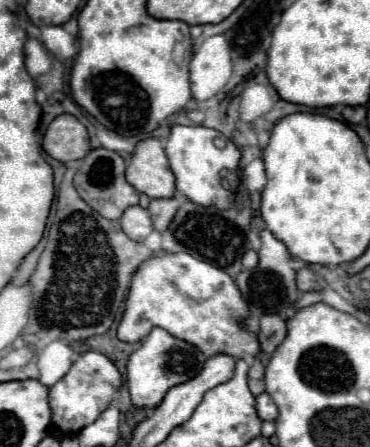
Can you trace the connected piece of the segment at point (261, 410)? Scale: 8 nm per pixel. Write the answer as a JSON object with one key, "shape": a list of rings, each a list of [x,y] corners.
{"shape":[[[261,393],[257,397],[257,415],[263,421],[275,421],[277,419],[277,407],[275,407],[273,399],[267,393]]]}

